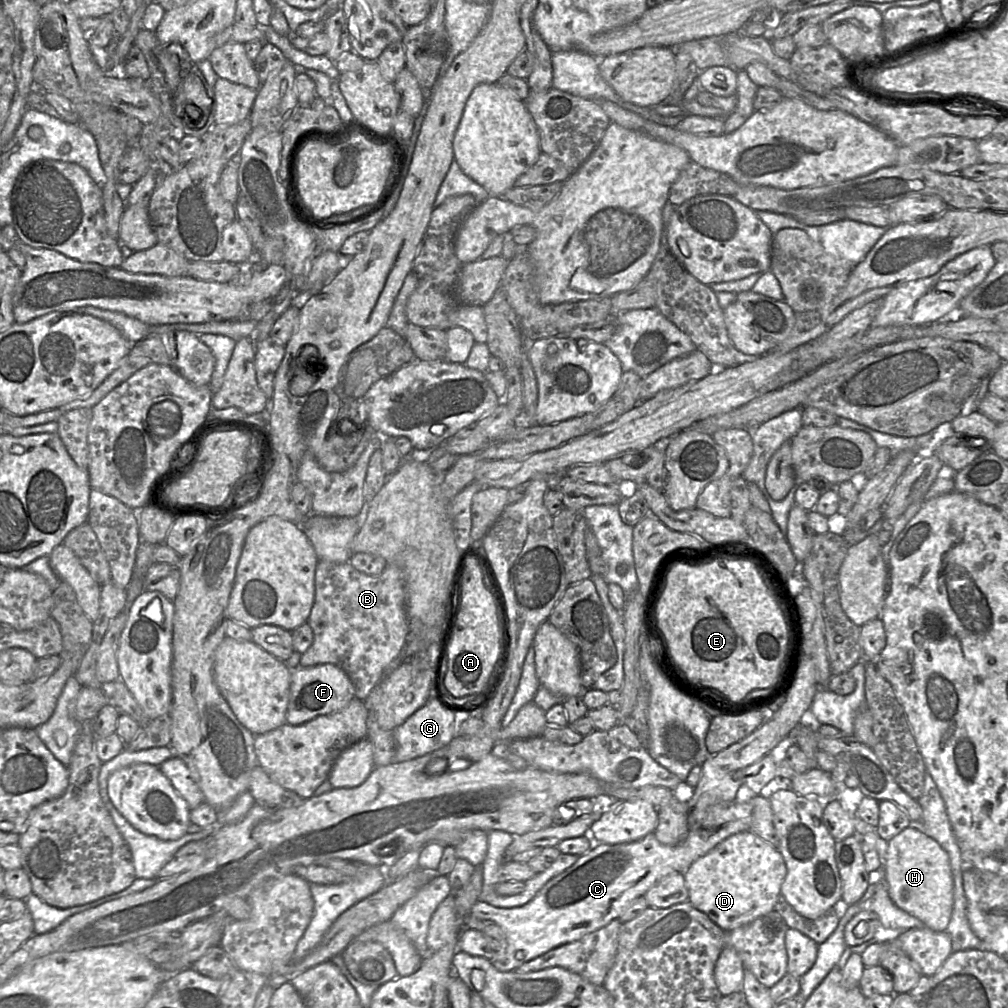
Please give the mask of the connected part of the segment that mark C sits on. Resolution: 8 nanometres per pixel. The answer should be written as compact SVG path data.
M739 789L737 791L737 796L735 801L733 802L726 802L726 803L718 803L711 806L708 806L705 810L695 810L691 811L688 814L688 836L687 838L680 844L675 846L669 846L664 845L661 842L657 840L654 833L647 834L642 839L633 841L633 842L627 842L627 843L621 843L621 844L604 844L604 843L594 843L592 848L586 852L585 854L579 856L578 860L568 869L563 871L558 876L553 877L550 879L534 896L534 898L529 901L528 903L519 906L519 907L513 907L513 908L498 908L494 907L488 903L477 901L470 910L470 914L474 917L481 919L481 920L492 920L495 924L499 925L502 930L505 932L506 935L506 942L505 947L501 949L501 951L494 956L492 959L490 959L490 962L493 964L493 966L501 971L501 972L509 972L509 971L516 971L522 964L550 951L553 948L556 948L558 946L574 942L583 936L590 934L604 926L606 926L609 922L611 922L614 919L618 919L621 914L626 910L626 908L638 897L644 896L644 894L654 885L656 884L660 879L663 877L669 875L672 872L680 872L684 873L685 870L699 857L705 855L708 853L711 849L713 849L716 845L718 845L720 842L725 840L727 837L737 834L744 831L750 831L751 822L752 822L752 806L747 801L750 798L756 796L757 794L753 792L746 792L746 795L743 797L739 796Z

